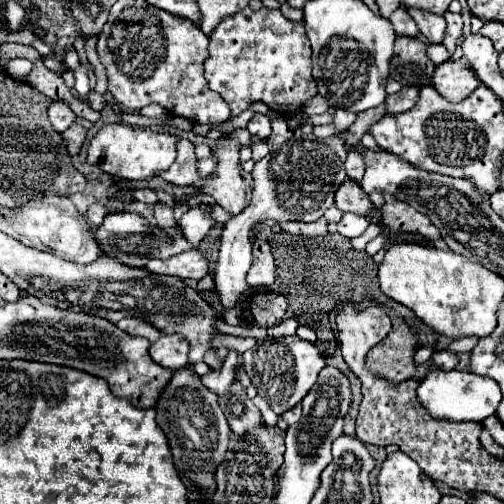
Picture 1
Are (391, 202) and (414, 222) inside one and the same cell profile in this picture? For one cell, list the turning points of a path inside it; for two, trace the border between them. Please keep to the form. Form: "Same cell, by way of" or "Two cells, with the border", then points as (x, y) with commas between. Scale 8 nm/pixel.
Same cell, by way of (402, 213)

